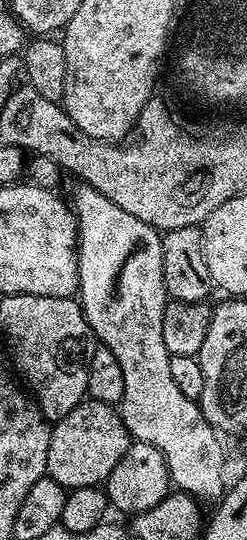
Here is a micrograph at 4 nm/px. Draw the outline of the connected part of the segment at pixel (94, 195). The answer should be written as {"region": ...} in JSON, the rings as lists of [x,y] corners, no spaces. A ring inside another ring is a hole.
{"region":[[[83,184],[77,187],[72,198],[70,197],[70,205],[78,219],[78,301],[97,343],[114,352],[114,357],[122,368],[126,392],[122,392],[122,400],[118,403],[119,416],[135,441],[154,444],[154,448],[162,452],[171,485],[177,491],[191,494],[193,498],[205,503],[215,503],[226,493],[221,435],[206,421],[199,405],[193,399],[187,398],[178,388],[178,384],[174,384],[174,375],[170,373],[172,355],[166,352],[166,344],[162,341],[162,312],[170,299],[162,276],[161,231],[138,220],[138,216],[130,216],[130,212],[122,212],[122,208],[118,208],[114,200],[106,200],[102,192]]]}

